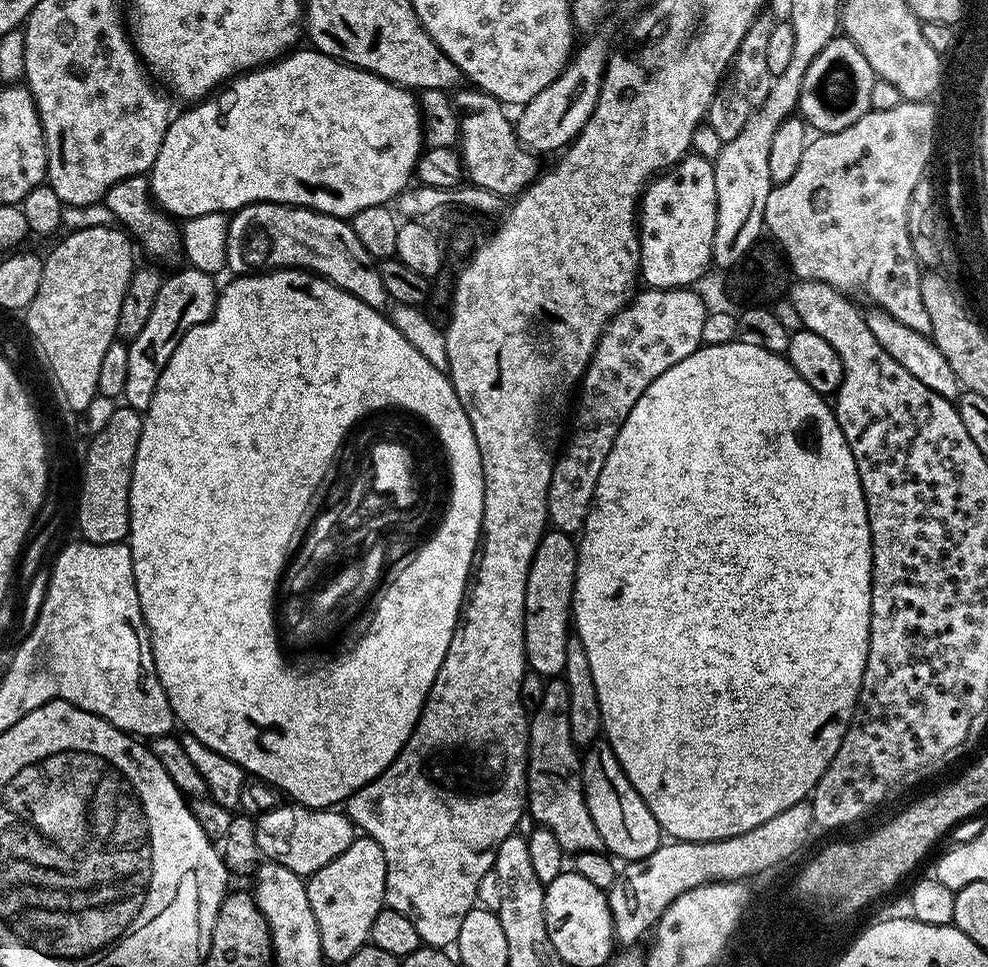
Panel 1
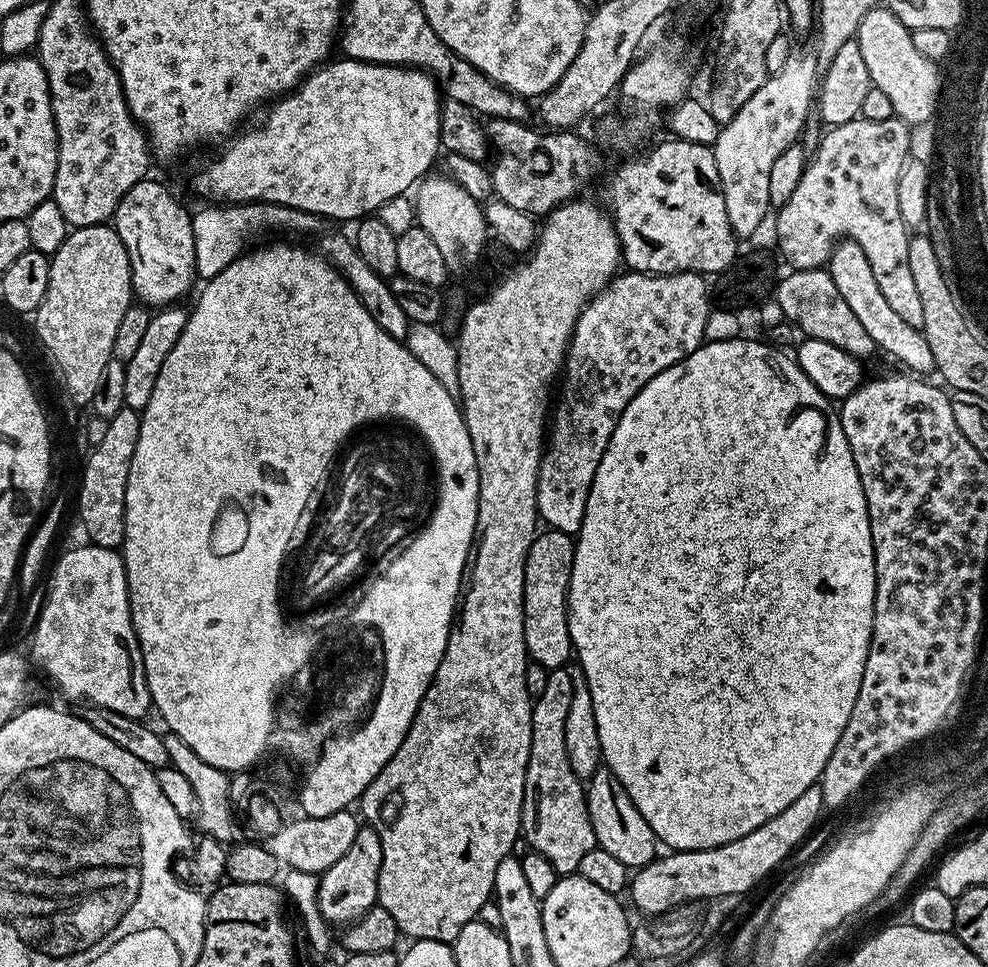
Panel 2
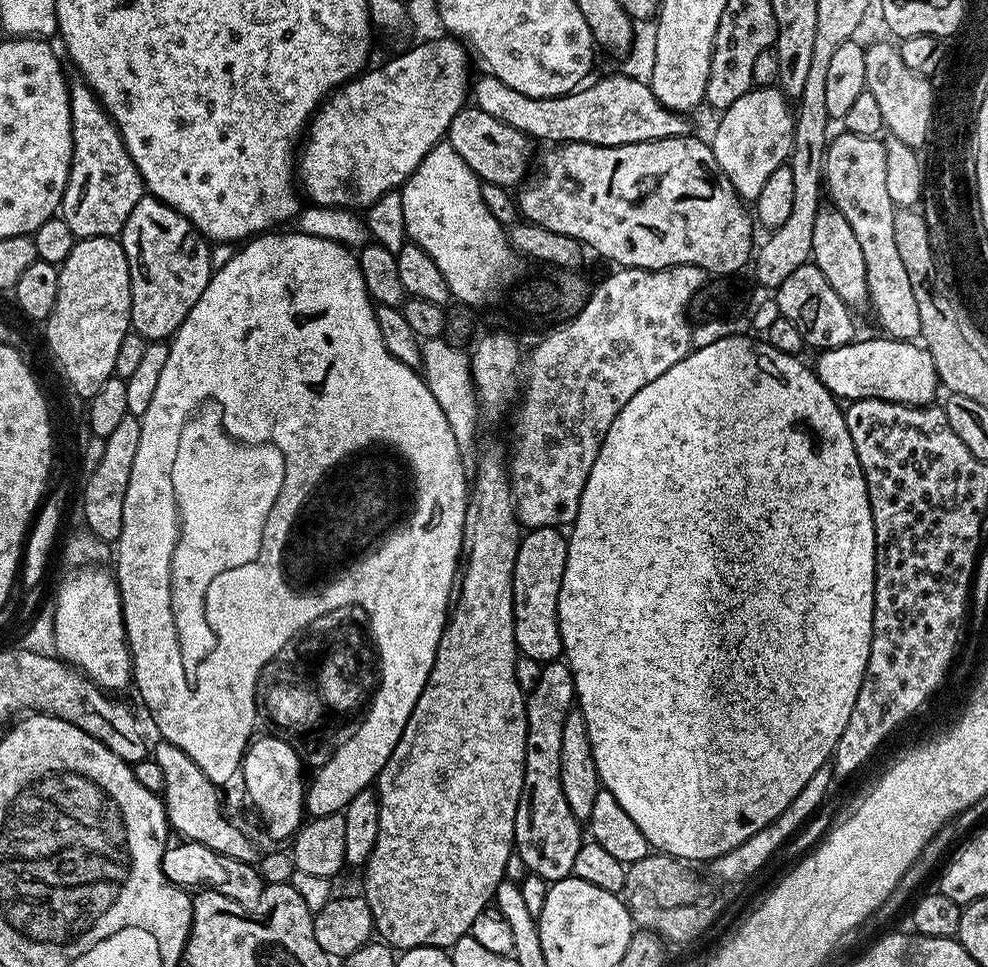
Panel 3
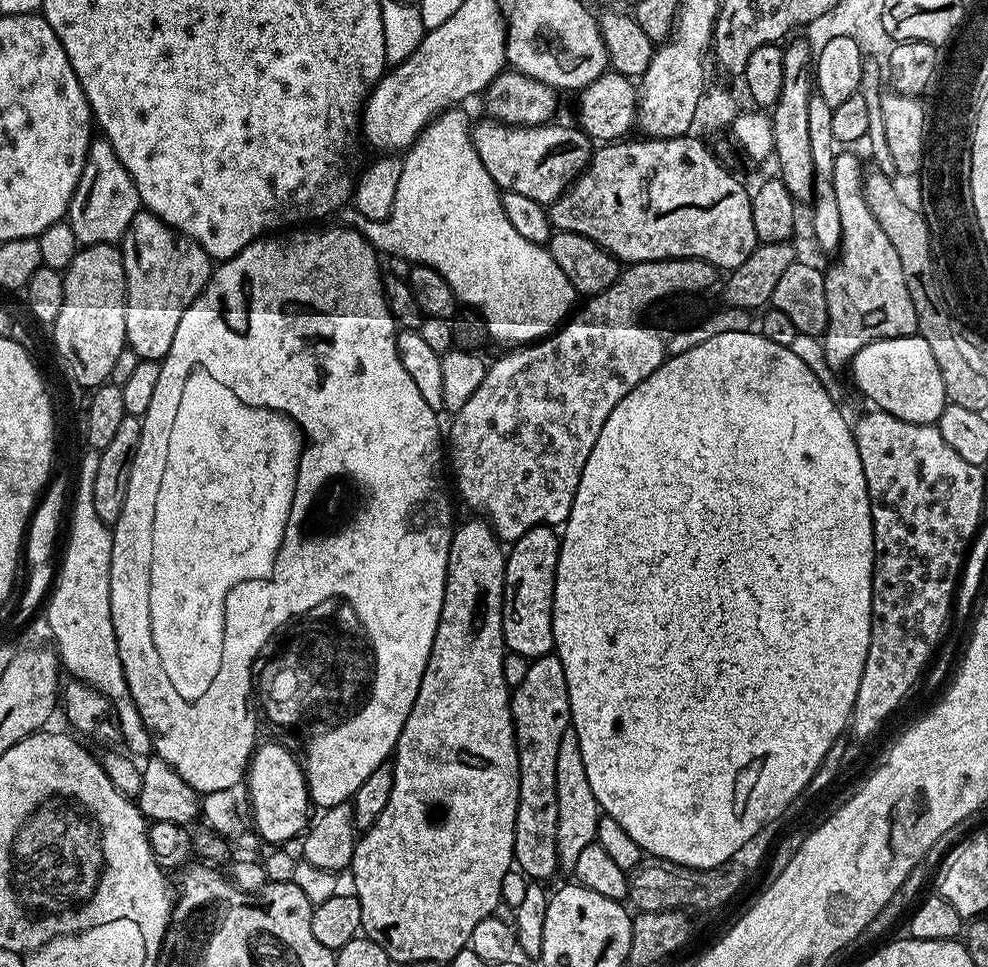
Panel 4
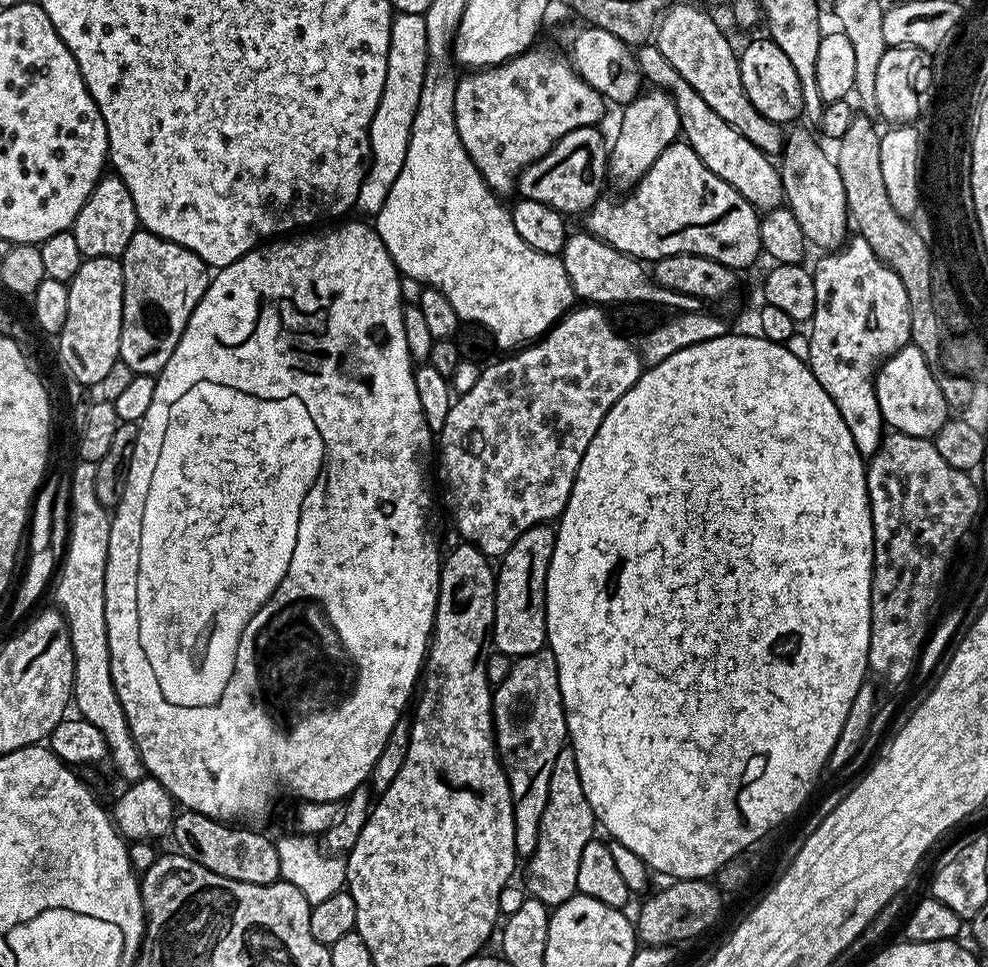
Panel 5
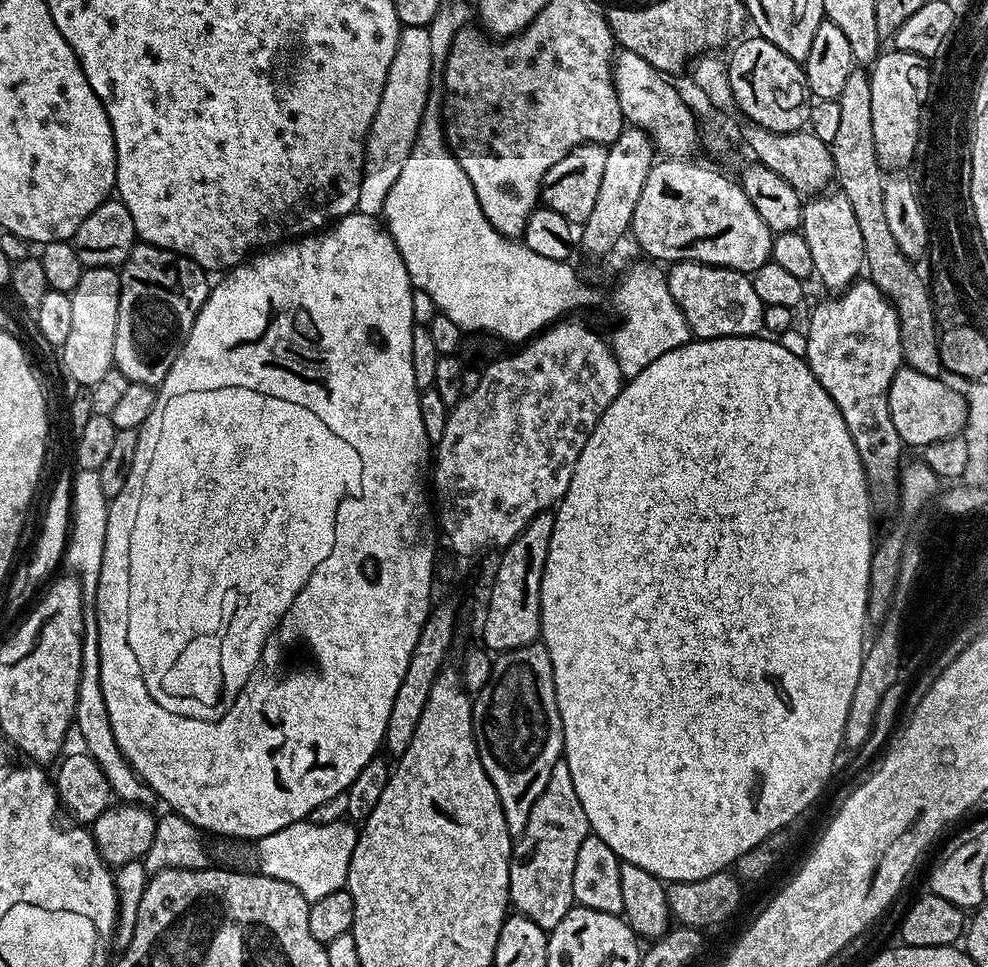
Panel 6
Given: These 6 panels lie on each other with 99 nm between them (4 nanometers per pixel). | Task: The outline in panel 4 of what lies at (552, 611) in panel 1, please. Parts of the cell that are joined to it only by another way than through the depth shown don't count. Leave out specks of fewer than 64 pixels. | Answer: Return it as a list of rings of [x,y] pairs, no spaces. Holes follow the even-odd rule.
[[[552,526],[531,528],[522,534],[522,538],[511,541],[504,561],[506,574],[502,606],[502,634],[507,651],[529,658],[546,656],[553,651],[552,595],[559,553],[560,536]]]

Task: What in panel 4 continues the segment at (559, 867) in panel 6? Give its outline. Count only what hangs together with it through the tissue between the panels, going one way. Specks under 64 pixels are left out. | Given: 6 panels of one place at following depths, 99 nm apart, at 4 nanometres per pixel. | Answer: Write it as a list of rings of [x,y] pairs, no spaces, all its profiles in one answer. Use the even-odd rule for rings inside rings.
[[[569,731],[562,734],[562,742],[558,745],[558,763],[554,766],[556,789],[558,790],[558,862],[563,871],[575,873],[576,863],[586,846],[596,843],[596,831],[601,818],[601,810],[594,798],[594,790],[590,790],[590,781],[586,778],[586,766],[582,763],[582,746],[578,746],[578,734]]]

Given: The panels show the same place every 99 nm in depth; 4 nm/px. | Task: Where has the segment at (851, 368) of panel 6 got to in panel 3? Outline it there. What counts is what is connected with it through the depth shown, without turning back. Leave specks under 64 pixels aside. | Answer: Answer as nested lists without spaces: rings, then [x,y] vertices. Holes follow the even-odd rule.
[[[841,131],[840,136],[833,135],[831,137],[828,152],[824,156],[824,184],[826,192],[832,195],[831,203],[846,218],[846,222],[850,222],[850,230],[854,230],[854,234],[858,234],[858,246],[862,246],[862,258],[866,262],[866,274],[868,275],[868,300],[870,308],[876,311],[876,320],[885,328],[887,335],[892,338],[916,338],[920,334],[920,323],[918,322],[918,302],[914,302],[914,290],[910,287],[910,277],[906,274],[906,266],[902,266],[902,257],[898,254],[898,245],[894,243],[894,214],[896,213],[896,205],[890,202],[890,193],[886,191],[886,150],[884,149],[883,139],[874,136],[859,136],[853,132]]]

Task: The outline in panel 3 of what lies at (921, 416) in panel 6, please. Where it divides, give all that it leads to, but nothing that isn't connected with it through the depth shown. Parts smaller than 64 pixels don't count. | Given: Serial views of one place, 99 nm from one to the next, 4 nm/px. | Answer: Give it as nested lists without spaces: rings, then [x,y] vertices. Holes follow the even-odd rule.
[[[857,338],[850,344],[823,349],[814,363],[817,378],[828,392],[844,402],[893,400],[896,404],[931,405],[935,401],[932,399],[936,396],[938,381],[927,348],[908,338],[883,339]]]

